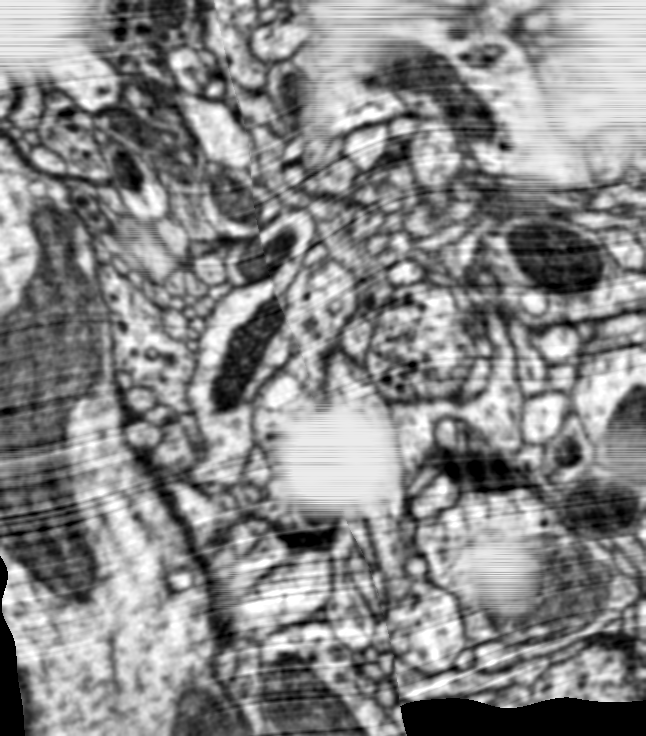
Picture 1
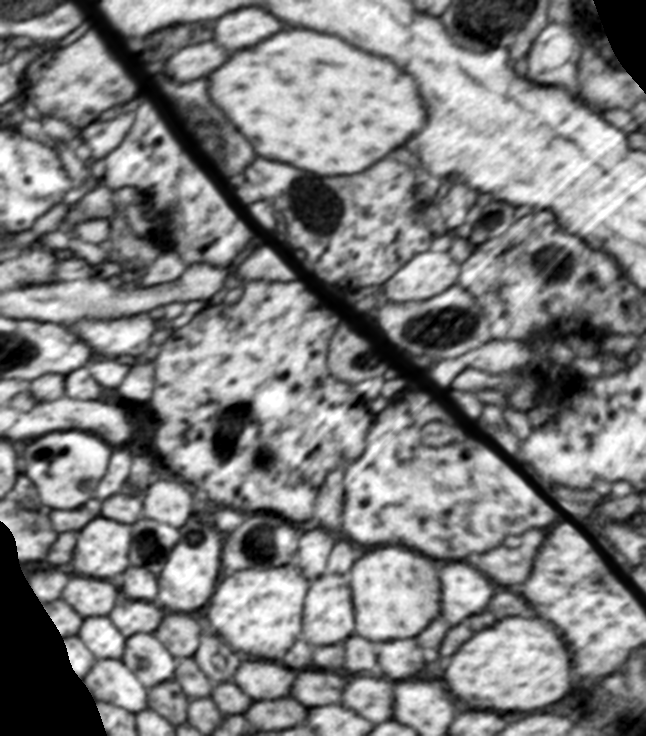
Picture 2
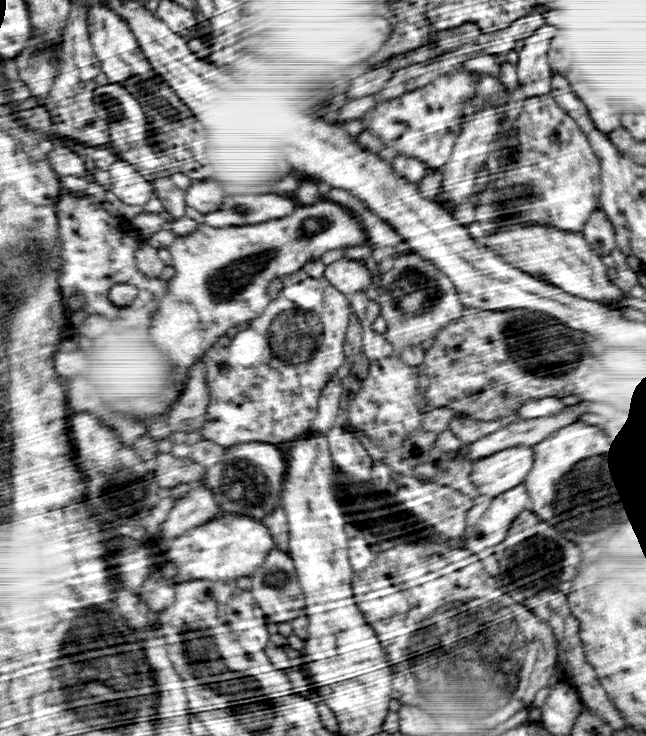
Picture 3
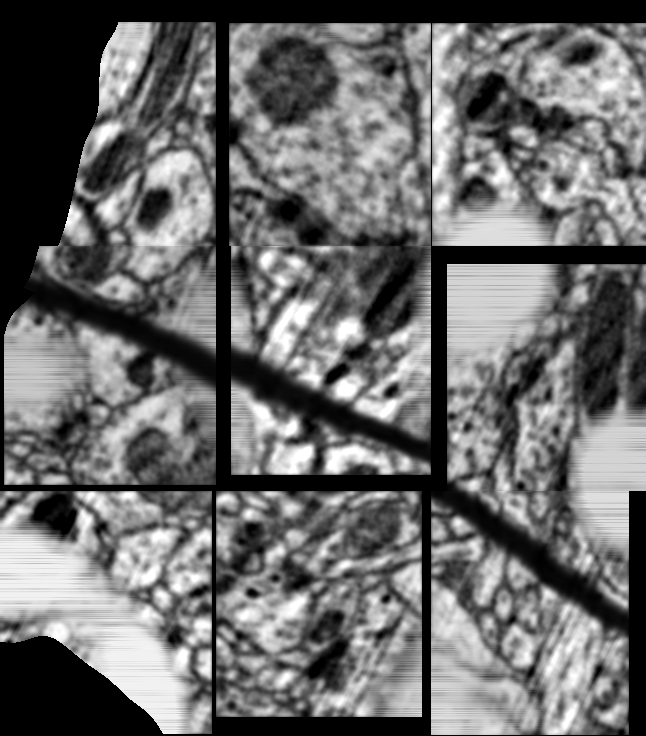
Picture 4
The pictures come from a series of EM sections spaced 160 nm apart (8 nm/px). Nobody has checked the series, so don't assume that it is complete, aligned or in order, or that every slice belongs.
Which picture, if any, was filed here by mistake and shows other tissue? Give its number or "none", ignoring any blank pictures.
2

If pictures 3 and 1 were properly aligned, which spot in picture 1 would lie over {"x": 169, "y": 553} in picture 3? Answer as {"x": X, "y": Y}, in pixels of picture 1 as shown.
{"x": 255, "y": 591}

